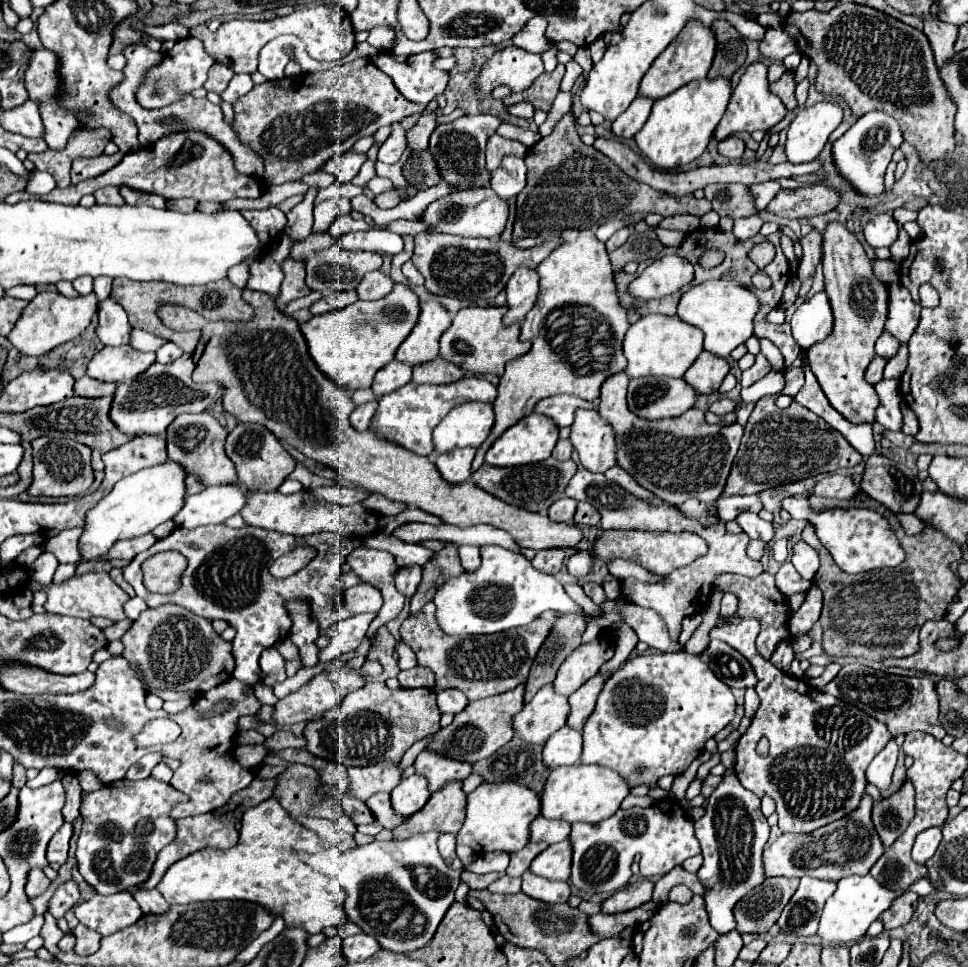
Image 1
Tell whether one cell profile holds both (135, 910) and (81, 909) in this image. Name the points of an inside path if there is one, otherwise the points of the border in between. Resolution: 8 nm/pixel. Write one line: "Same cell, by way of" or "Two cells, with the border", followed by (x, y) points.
Same cell, by way of (131, 920)

